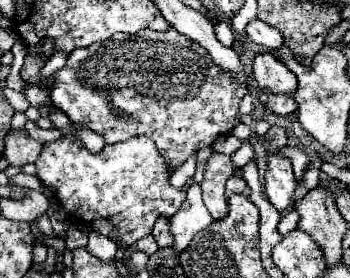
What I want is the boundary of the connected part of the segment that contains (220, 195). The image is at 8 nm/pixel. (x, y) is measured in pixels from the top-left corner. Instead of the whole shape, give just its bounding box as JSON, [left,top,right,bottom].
[202,152,234,220]

